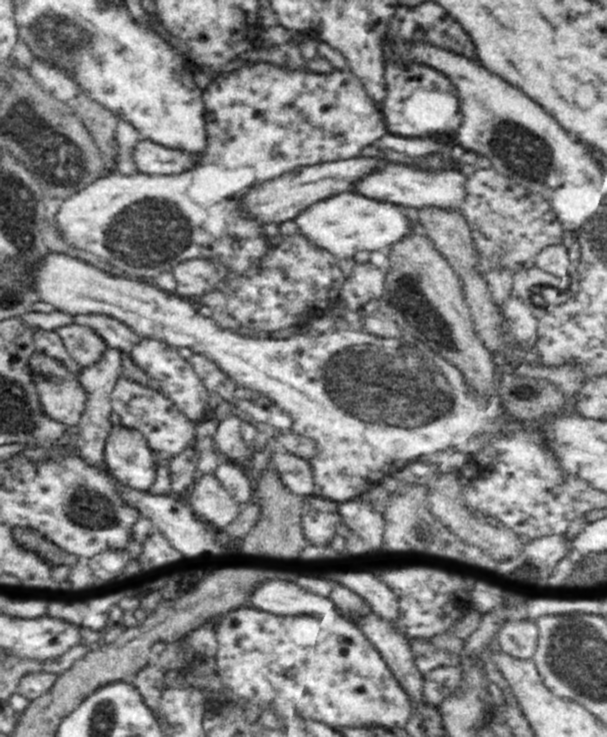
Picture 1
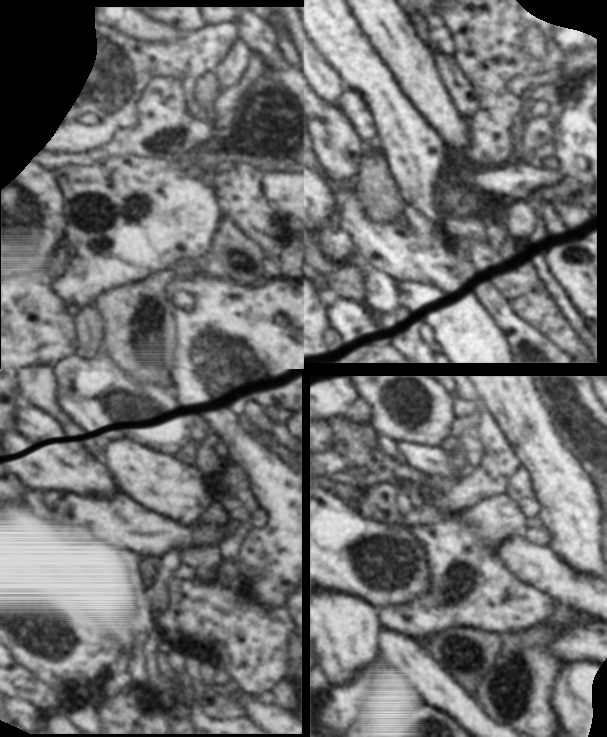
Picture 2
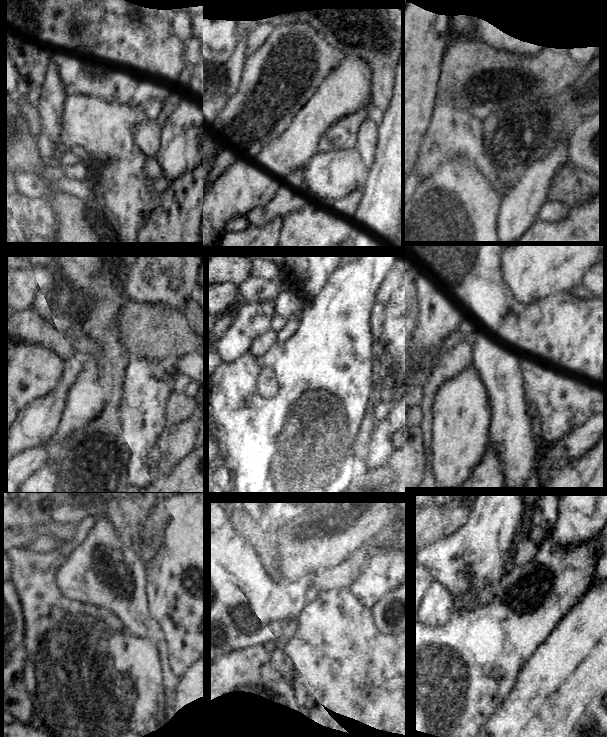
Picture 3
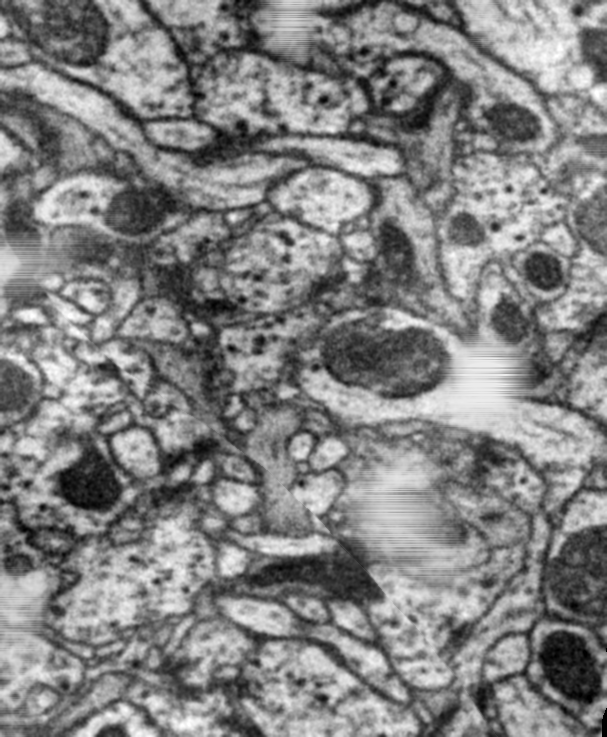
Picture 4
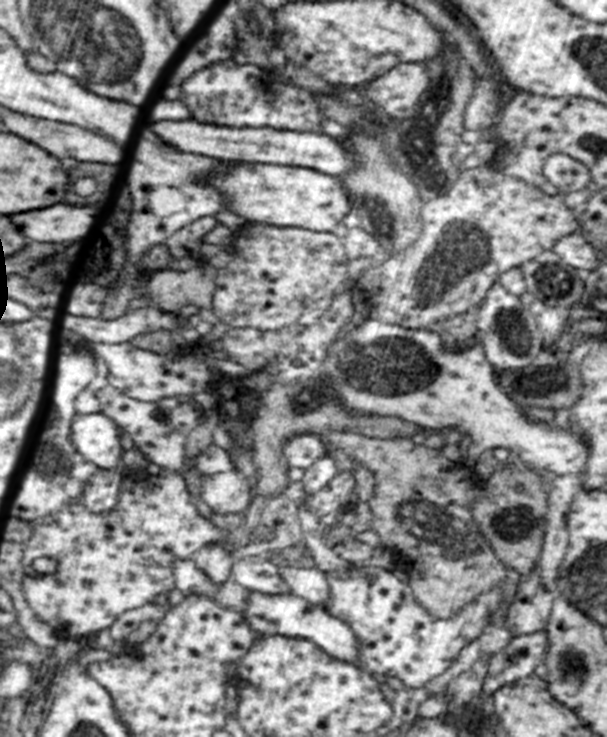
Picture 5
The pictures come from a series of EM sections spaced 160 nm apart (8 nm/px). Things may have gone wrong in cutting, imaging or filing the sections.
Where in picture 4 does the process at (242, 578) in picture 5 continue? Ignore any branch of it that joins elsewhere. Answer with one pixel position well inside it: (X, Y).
(307, 607)

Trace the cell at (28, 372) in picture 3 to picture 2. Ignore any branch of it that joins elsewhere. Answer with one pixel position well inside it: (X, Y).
(351, 103)

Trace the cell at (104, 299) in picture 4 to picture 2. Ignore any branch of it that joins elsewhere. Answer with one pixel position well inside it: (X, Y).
(436, 460)

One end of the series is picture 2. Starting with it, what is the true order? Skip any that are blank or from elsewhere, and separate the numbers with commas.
2, 3, 1, 4, 5

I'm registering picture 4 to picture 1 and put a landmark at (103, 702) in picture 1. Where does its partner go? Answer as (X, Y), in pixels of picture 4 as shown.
(117, 720)

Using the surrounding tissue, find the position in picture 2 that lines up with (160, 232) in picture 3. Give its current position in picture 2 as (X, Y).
(447, 260)

